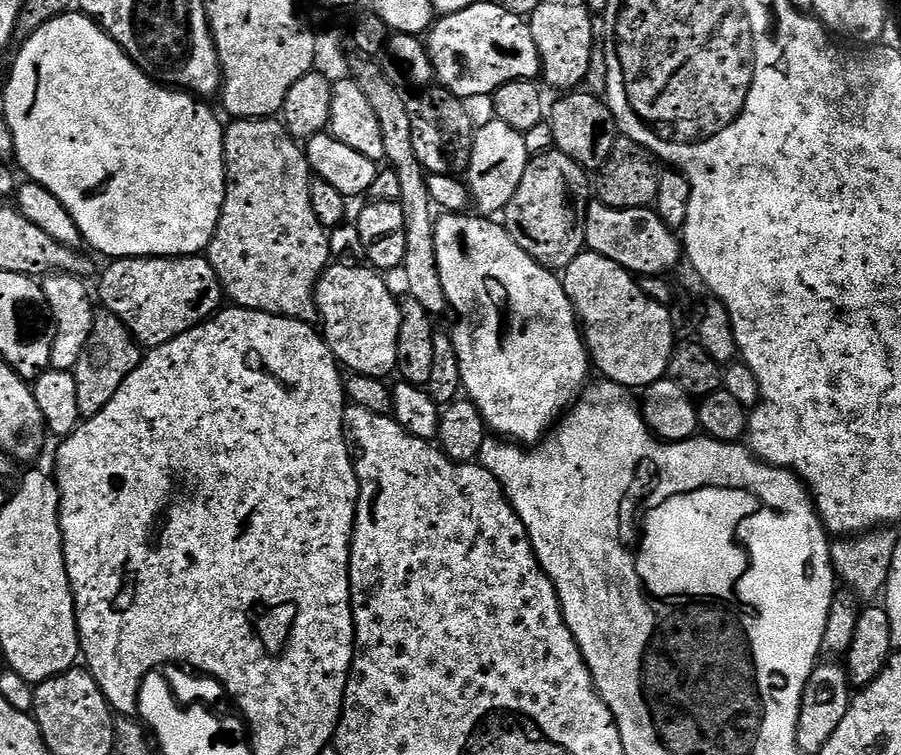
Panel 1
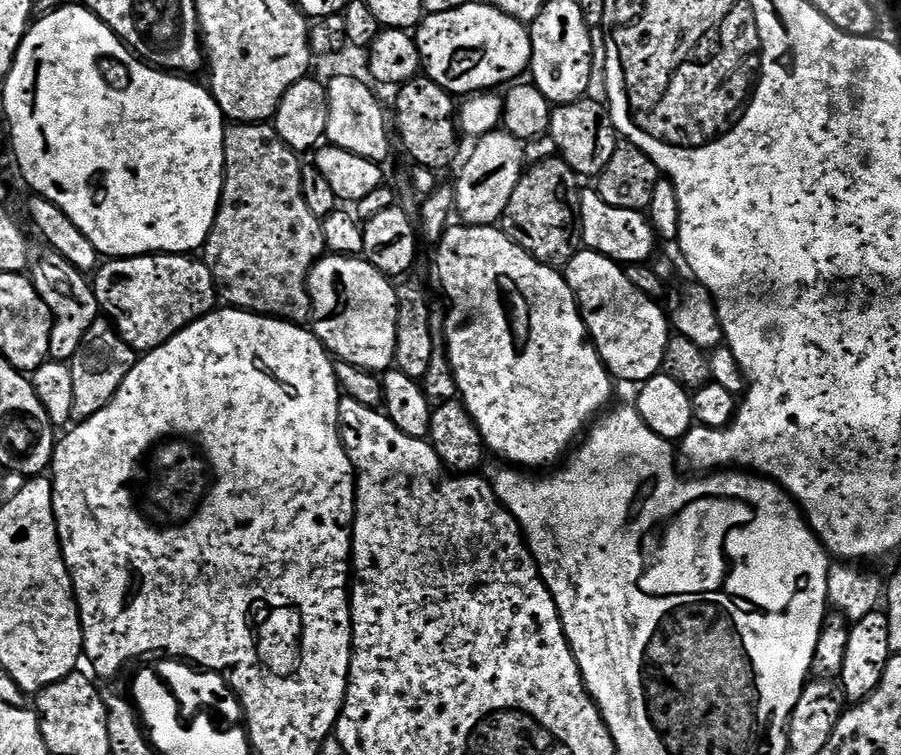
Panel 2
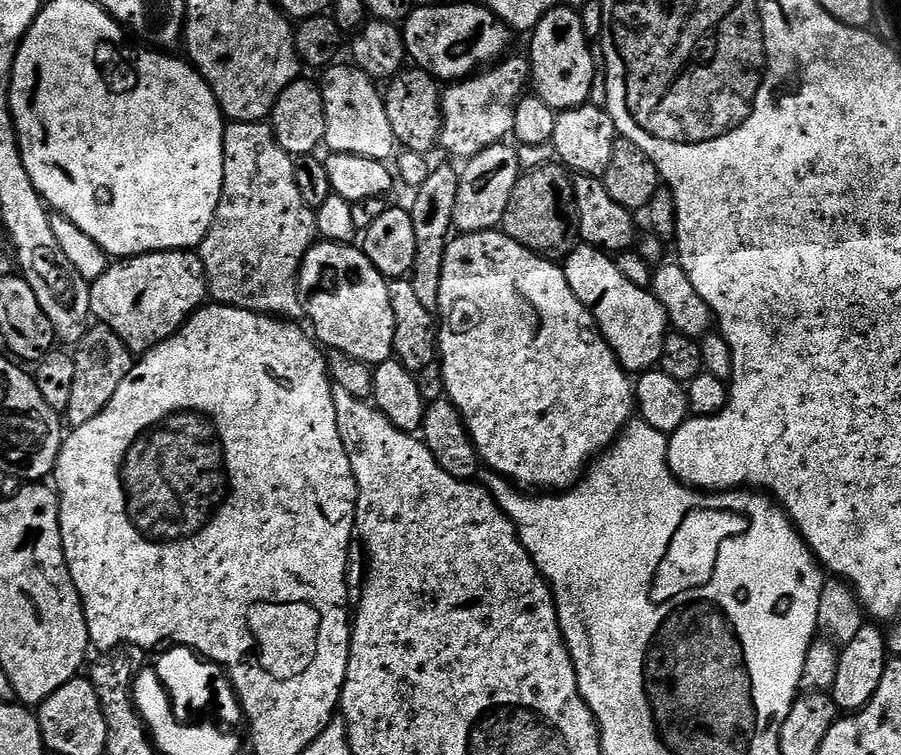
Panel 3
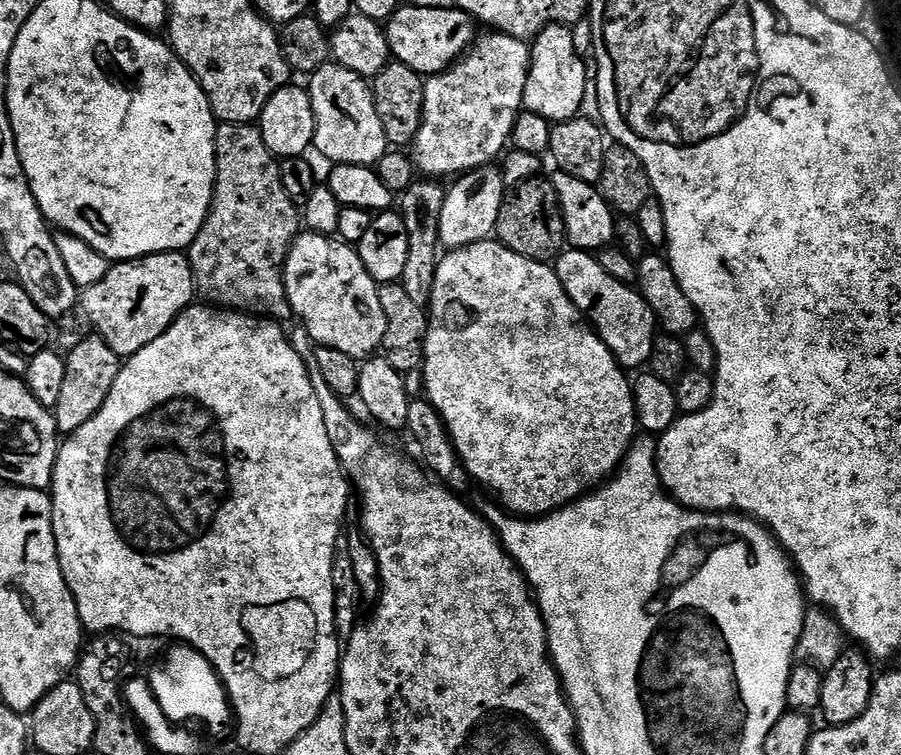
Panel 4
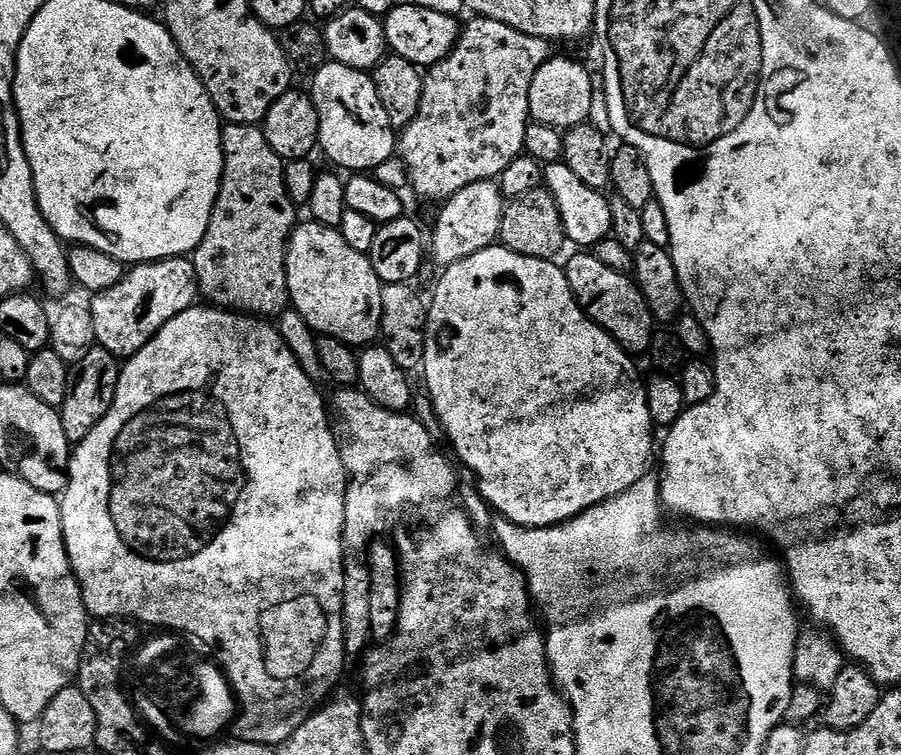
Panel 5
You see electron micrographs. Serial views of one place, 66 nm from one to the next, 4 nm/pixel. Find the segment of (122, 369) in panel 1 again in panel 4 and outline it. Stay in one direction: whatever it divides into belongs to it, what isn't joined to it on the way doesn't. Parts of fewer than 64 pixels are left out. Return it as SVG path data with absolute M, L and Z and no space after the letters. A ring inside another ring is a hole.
M99 334L85 335L83 342L66 358L70 381L62 387L62 396L54 403L56 426L61 433L71 434L77 432L86 421L97 416L114 386L122 367L121 353L115 352L108 341Z

